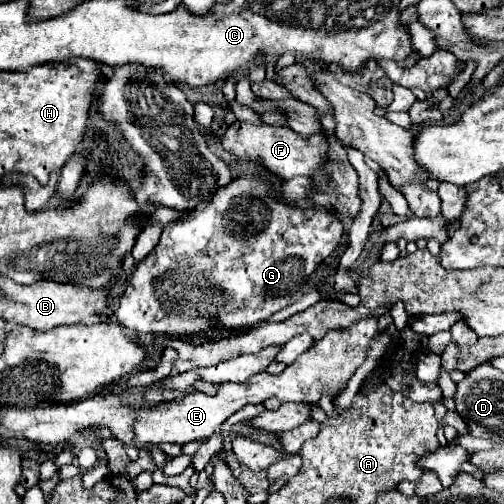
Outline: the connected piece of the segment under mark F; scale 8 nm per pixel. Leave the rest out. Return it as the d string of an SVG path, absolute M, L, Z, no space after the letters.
M235 121L223 133L221 143L223 143L223 149L227 149L237 159L261 161L271 173L283 179L293 179L297 175L313 177L313 173L319 173L321 165L325 165L325 135L323 133L303 139L291 129L281 129L281 127L273 127L265 123L253 125L247 121Z

